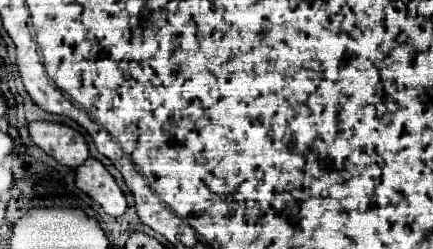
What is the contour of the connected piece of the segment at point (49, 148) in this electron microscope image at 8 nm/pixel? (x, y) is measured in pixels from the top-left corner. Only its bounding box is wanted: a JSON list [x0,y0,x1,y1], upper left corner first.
[27,122,89,168]

